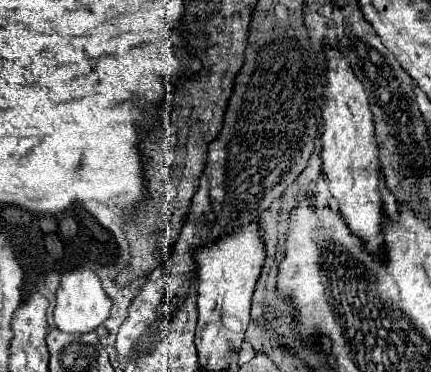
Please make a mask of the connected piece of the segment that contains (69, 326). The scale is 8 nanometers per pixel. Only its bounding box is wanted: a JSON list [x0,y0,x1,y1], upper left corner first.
[55,267,111,333]

